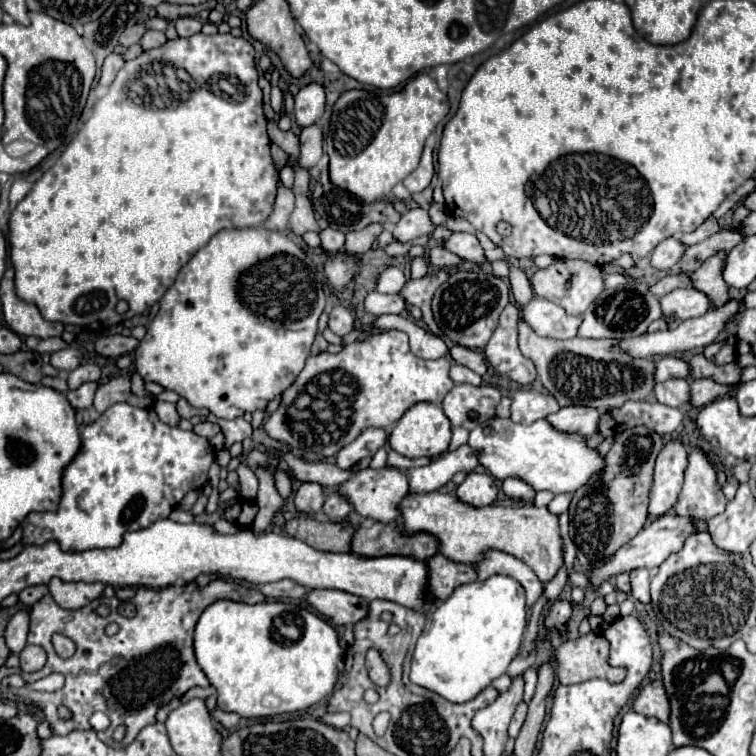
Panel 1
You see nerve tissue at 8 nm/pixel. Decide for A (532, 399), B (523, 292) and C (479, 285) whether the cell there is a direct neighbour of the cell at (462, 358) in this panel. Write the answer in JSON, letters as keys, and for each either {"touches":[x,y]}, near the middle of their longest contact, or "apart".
{"A":"apart","B":"apart","C":{"touches":[466,347]}}

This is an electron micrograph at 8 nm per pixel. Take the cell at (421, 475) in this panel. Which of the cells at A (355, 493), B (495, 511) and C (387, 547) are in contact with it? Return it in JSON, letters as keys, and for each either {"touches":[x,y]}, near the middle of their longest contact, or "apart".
{"A":{"touches":[407,481]},"B":{"touches":[424,491]},"C":"apart"}

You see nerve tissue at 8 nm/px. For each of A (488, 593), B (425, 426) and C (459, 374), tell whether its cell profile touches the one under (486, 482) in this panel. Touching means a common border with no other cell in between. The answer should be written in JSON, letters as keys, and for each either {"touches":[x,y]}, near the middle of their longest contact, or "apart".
{"A":"apart","B":"apart","C":"apart"}

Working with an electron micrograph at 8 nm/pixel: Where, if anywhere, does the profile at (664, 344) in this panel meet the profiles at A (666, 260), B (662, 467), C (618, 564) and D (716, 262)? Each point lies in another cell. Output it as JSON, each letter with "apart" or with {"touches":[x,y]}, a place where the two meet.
{"A":"apart","B":"apart","C":"apart","D":{"touches":[720,307]}}

